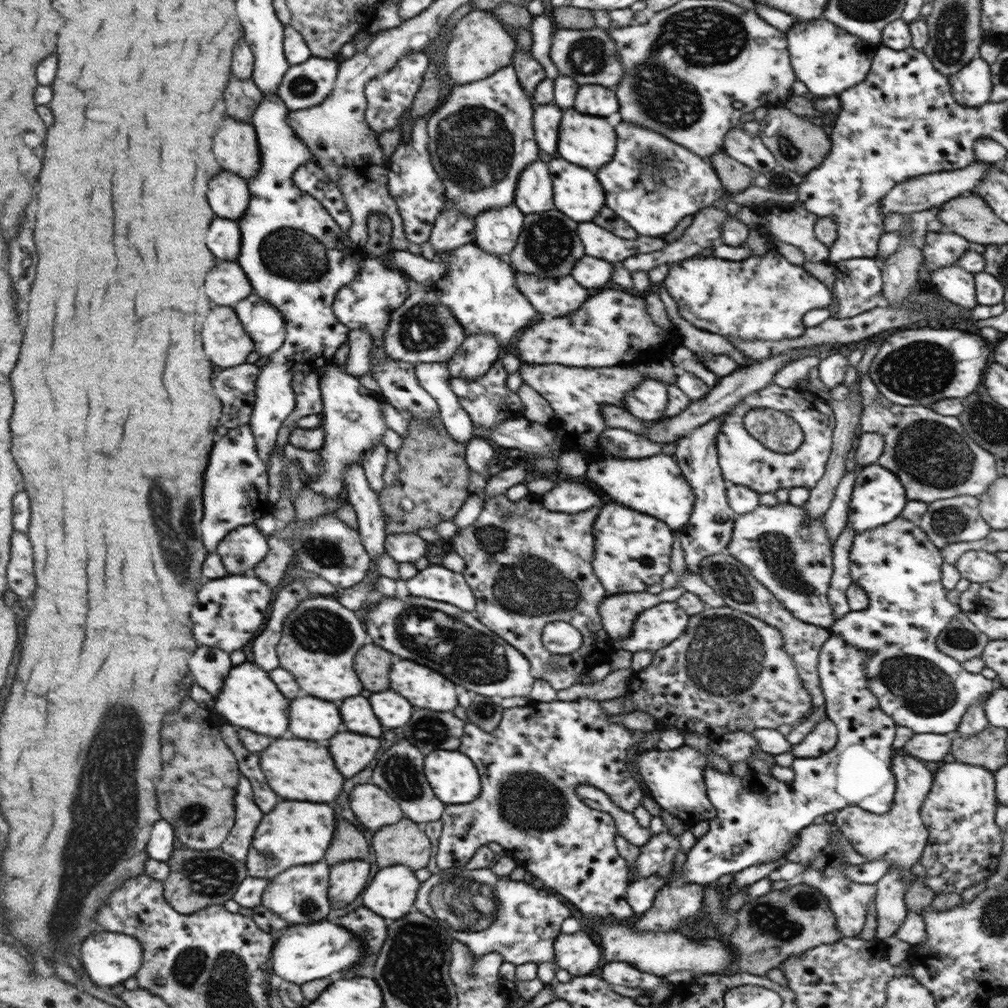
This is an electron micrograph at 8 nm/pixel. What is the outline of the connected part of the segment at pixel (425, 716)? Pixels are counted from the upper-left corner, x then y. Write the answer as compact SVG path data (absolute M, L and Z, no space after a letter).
M416 710L404 726L406 738L418 746L424 755L434 750L457 750L466 724L454 713Z

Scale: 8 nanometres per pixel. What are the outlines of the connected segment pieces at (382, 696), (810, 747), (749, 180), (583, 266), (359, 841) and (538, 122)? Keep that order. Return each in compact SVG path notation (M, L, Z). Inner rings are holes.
M392 690L372 694L370 704L372 704L376 718L386 728L404 726L412 714L412 704L406 698L402 698L398 692L392 692Z
M825 718L800 744L793 745L793 755L795 758L814 760L832 750L837 740L836 725L829 718Z
M722 150L710 157L711 165L714 167L722 186L730 193L739 193L753 184L756 174L753 170L730 157Z
M590 256L580 258L574 265L571 275L584 288L604 289L611 285L612 264L606 260L596 260Z
M340 820L334 832L334 840L326 852L328 864L338 864L346 860L364 858L368 854L368 842L362 832L346 820Z
M553 102L537 105L533 114L533 131L538 147L542 152L554 156L558 144L558 124L562 110Z

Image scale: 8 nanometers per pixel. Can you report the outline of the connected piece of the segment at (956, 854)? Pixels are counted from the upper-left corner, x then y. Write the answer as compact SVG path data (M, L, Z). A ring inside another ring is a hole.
M948 759L943 766L933 767L933 781L930 794L926 795L921 808L921 819L928 829L928 842L922 851L921 864L926 869L924 884L936 895L958 893L966 888L987 881L998 869L999 857L1003 850L1003 839L995 821L997 809L995 776L993 772L978 765L959 763Z

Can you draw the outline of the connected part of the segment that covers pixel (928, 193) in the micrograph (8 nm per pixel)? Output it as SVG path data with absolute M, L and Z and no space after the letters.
M977 161L961 169L956 168L951 171L935 172L929 175L909 178L893 186L892 190L889 190L888 194L882 197L879 208L881 215L884 218L887 214L892 214L893 212L910 215L920 210L928 210L931 206L940 207L945 202L952 200L952 198L974 190L983 181L981 178L987 177L988 171L989 166L987 163Z

